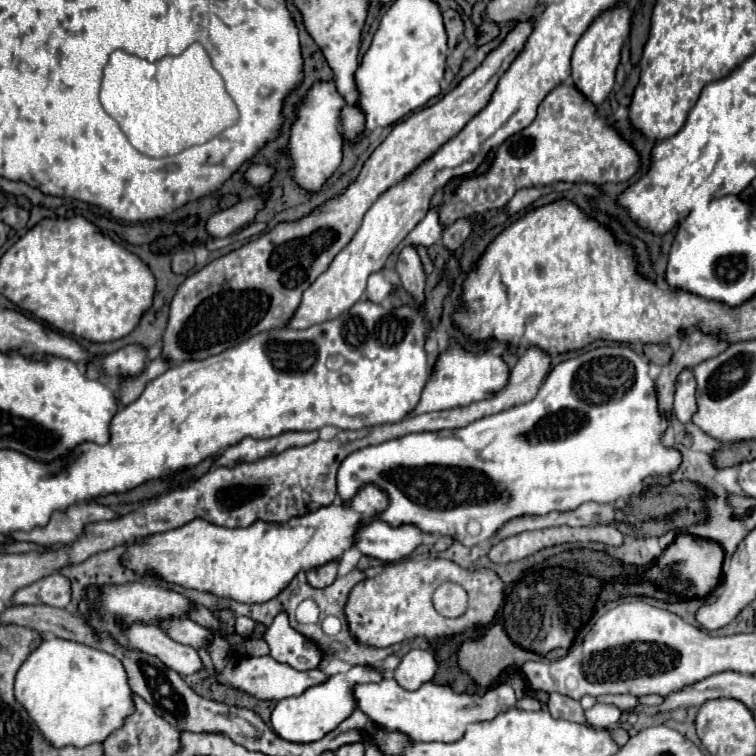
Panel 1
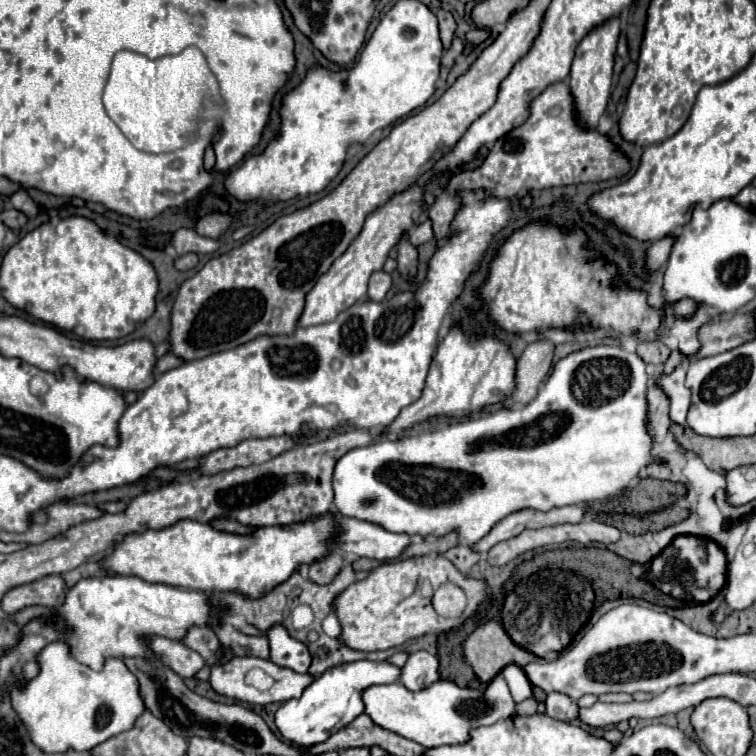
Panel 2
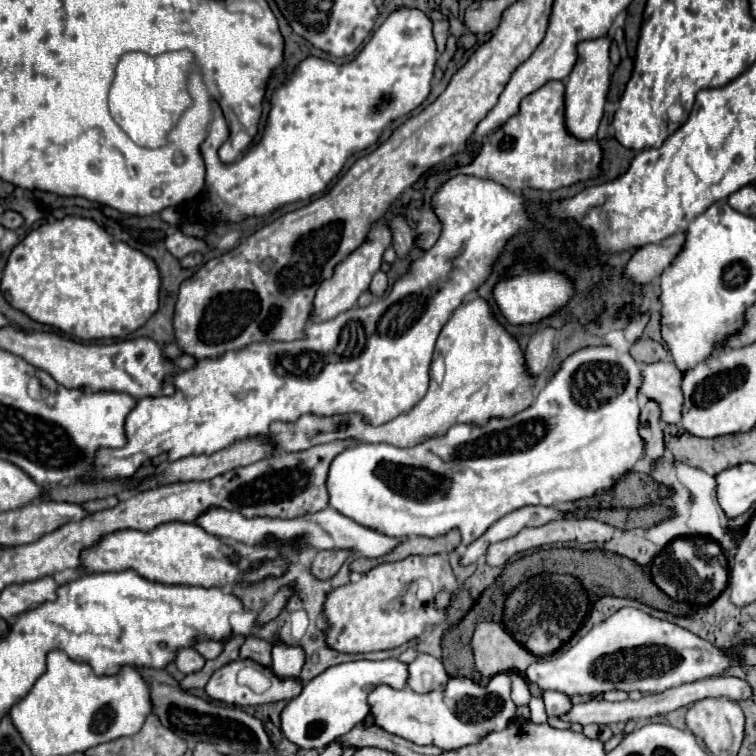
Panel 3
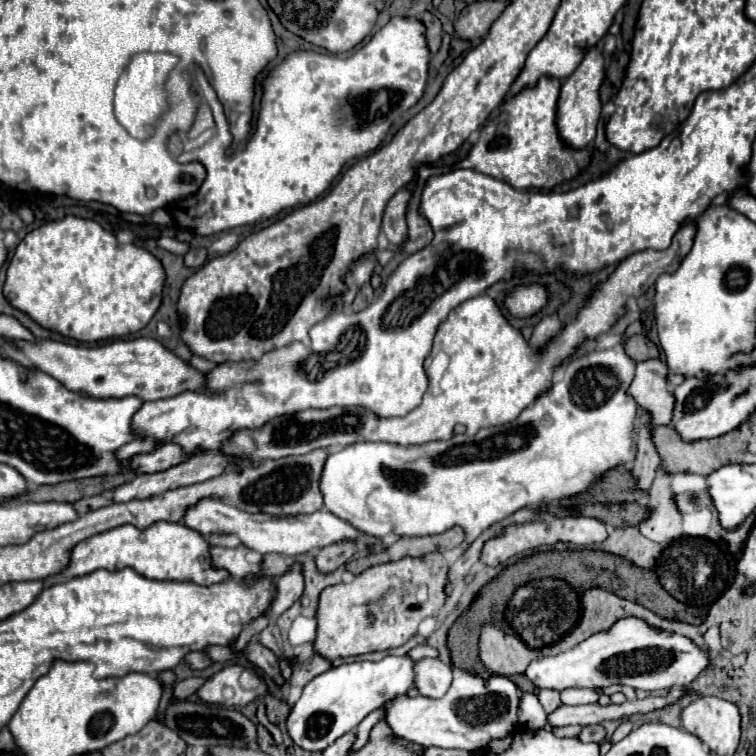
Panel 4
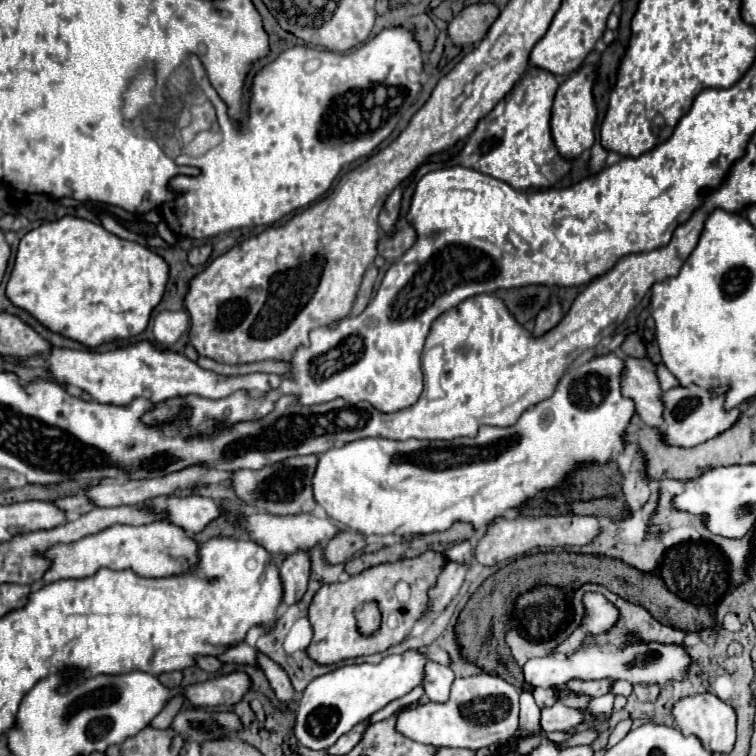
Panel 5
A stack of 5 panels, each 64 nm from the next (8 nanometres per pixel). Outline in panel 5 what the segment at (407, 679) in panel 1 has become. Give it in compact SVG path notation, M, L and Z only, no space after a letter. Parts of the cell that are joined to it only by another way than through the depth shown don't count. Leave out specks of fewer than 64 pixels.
M428 660L424 666L424 680L422 688L428 700L432 702L446 702L450 696L450 686L454 682L454 672L448 666Z

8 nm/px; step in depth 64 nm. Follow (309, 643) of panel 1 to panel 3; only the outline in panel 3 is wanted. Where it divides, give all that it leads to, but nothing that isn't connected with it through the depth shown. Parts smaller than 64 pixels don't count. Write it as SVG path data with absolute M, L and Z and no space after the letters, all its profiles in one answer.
M282 640L272 644L272 670L278 676L298 676L304 668L304 650L300 646L288 646Z

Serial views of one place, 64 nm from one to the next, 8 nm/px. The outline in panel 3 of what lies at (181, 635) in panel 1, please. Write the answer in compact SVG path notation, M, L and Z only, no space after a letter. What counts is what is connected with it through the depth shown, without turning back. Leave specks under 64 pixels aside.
M202 640L200 644L194 644L194 650L200 652L206 660L212 660L222 652L222 642L218 642L218 640Z

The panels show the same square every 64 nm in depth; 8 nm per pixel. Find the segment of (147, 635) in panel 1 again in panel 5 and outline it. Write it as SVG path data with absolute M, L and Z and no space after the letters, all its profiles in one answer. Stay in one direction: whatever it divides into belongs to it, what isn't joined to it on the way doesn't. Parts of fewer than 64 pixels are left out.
M196 656L196 666L200 666L206 672L216 672L222 666L222 662L216 656Z

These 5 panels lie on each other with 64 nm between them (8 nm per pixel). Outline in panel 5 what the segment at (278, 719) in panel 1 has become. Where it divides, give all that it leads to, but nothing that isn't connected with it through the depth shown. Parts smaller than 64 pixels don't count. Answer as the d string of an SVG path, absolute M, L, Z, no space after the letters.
M408 650L400 656L386 656L378 664L352 664L340 666L324 676L314 678L298 702L294 736L300 744L310 750L330 748L344 732L350 732L356 724L364 722L376 710L384 708L388 702L402 698L412 688L422 682L422 668L426 658L418 650Z

